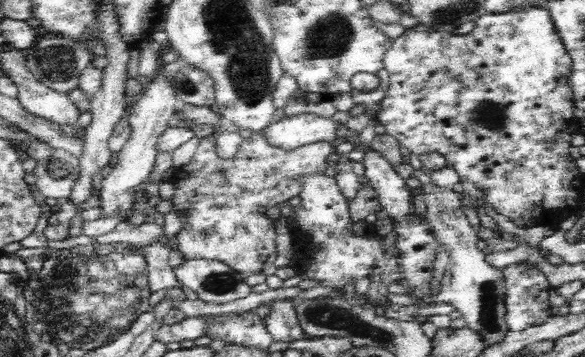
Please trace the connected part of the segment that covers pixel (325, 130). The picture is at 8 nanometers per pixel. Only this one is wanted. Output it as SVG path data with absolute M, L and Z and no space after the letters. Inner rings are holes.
M315 114L287 116L272 122L264 132L268 144L282 150L294 150L315 142L338 142L339 124Z

